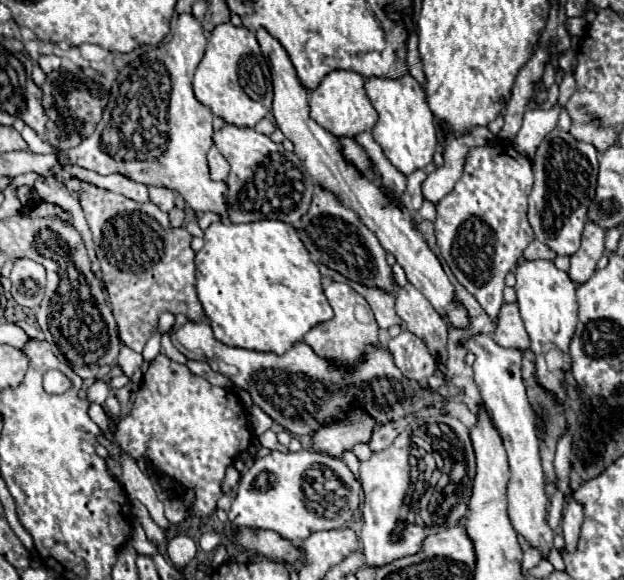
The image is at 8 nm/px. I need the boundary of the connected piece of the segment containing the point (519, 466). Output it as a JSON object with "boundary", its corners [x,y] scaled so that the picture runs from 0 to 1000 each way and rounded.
{"boundary":[[[764,576],[758,583],[742,583],[739,593],[761,610],[758,641],[761,662],[771,676],[771,686],[787,714],[793,738],[806,759],[816,790],[816,897],[829,921],[835,921],[854,945],[870,955],[880,955],[886,945],[886,914],[880,910],[877,890],[877,855],[873,855],[873,817],[867,810],[864,790],[864,759],[857,745],[857,721],[848,700],[838,652],[835,652],[835,610],[832,603],[816,603],[800,597],[784,576]]]}

